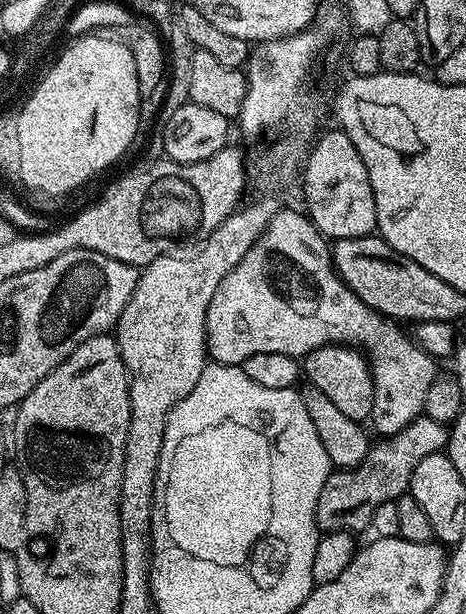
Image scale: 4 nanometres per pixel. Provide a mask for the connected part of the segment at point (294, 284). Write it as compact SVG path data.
M279 208L274 214L273 219L268 223L268 227L260 235L260 239L256 239L256 243L248 251L248 255L244 255L244 259L240 259L240 263L236 263L236 267L232 267L232 271L228 271L228 275L224 275L224 279L216 287L216 295L212 295L212 303L208 303L208 315L206 316L206 347L208 357L215 365L241 365L244 359L248 359L252 355L256 355L260 351L276 351L280 355L288 355L304 359L313 350L324 347L325 345L349 345L357 347L364 354L367 361L370 362L370 374L374 380L374 412L372 414L372 422L374 421L373 432L382 437L392 437L394 433L400 431L404 427L408 427L408 423L412 423L412 419L423 416L422 408L424 407L424 398L428 395L428 387L432 387L432 383L439 376L440 370L437 369L435 358L429 353L425 353L414 340L409 332L406 333L399 322L386 317L383 313L377 313L372 307L368 307L361 299L343 283L341 277L334 269L334 258L332 256L332 245L327 238L314 224L310 222L309 216L305 212L297 213L294 209Z

